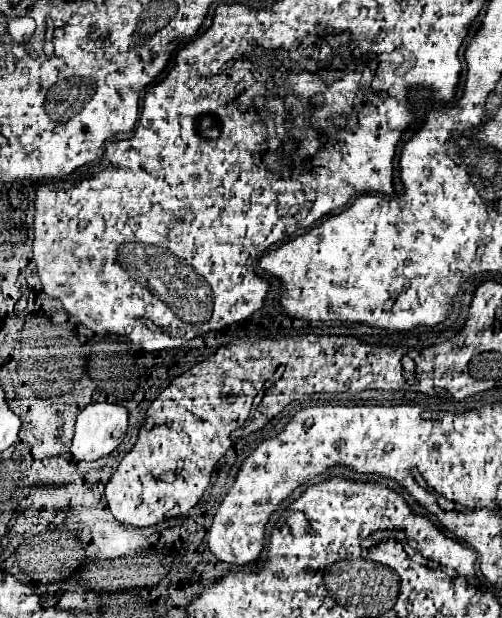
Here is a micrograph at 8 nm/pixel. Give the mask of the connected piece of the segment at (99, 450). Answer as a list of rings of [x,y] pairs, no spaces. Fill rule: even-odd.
[[[91,403],[77,415],[71,453],[77,461],[97,461],[123,441],[125,431],[125,407],[115,403]]]

